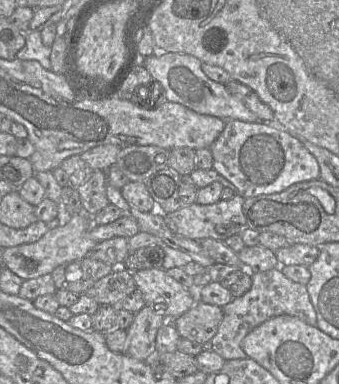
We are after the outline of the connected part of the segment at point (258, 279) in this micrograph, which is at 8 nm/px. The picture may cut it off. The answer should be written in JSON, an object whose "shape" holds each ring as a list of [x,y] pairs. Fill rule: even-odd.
{"shape":[[[280,266],[263,272],[251,273],[251,282],[251,287],[245,294],[233,298],[222,307],[222,321],[210,341],[211,349],[225,361],[246,358],[247,355],[242,350],[241,342],[254,328],[273,317],[290,315],[311,326],[317,326],[316,313],[306,286],[287,278],[281,272]]]}

